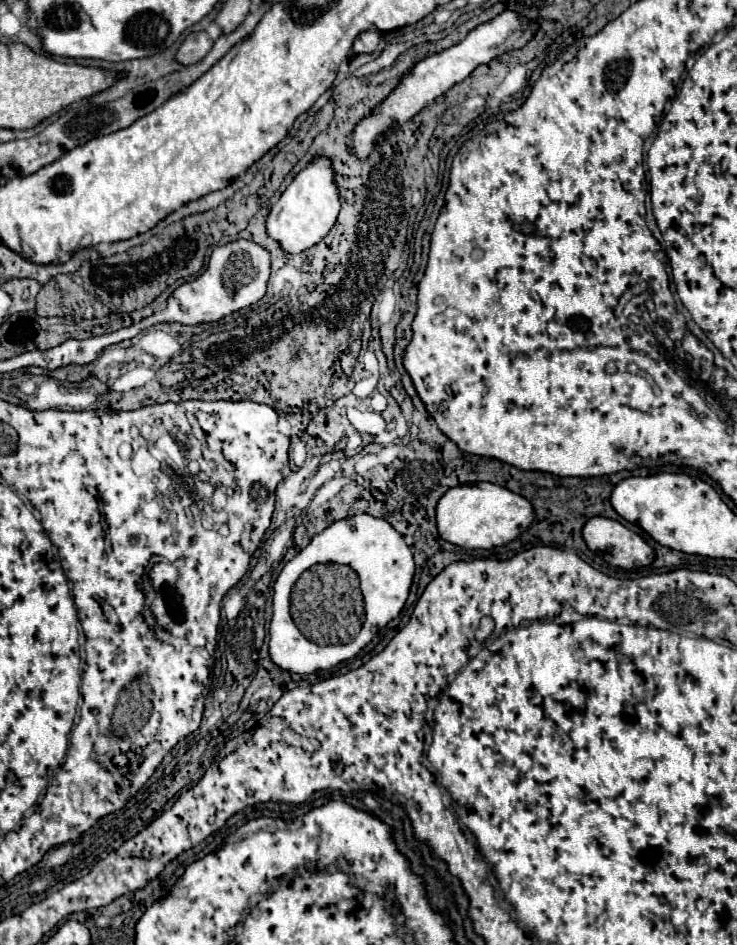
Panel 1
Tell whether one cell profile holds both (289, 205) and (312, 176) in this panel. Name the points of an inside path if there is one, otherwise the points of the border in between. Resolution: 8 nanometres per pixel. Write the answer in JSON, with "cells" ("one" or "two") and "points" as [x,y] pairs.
{"cells":"one","points":[[303,193]]}

